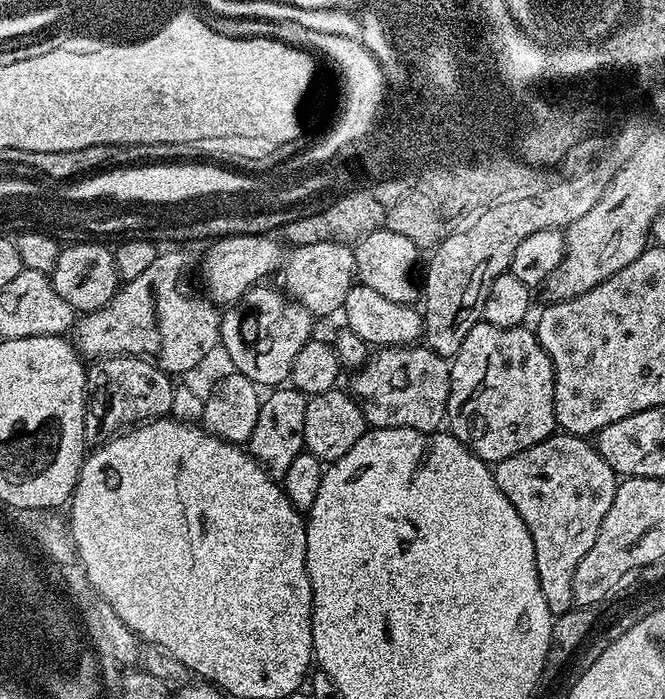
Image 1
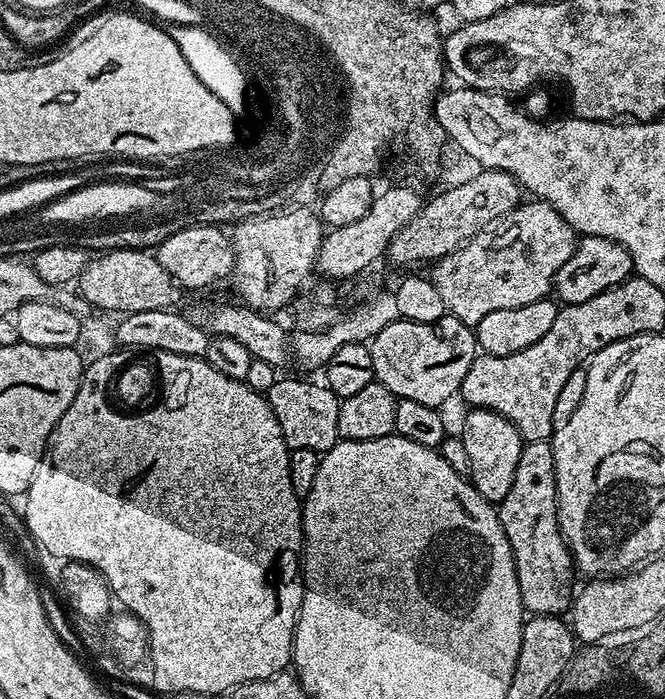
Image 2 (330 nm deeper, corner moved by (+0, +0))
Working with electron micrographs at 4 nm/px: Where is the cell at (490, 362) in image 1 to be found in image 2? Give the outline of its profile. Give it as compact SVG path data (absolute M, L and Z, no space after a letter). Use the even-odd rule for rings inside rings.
M468 408L465 413L464 429L458 432L458 438L466 446L466 454L470 457L470 479L482 498L489 500L493 506L499 505L506 494L510 494L514 470L518 470L518 458L526 442L502 414L489 408Z

